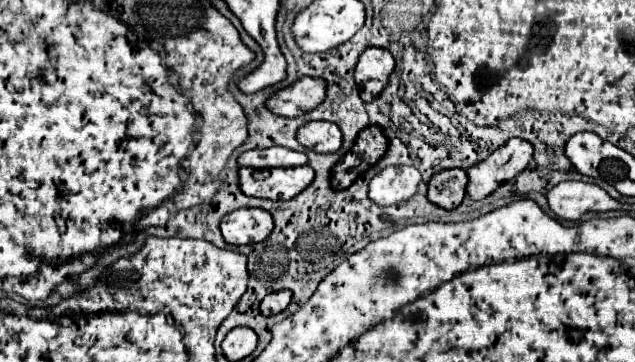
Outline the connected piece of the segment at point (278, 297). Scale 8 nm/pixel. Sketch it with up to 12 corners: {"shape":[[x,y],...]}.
{"shape":[[274,291],[262,299],[260,313],[264,317],[284,311],[292,293]]}

